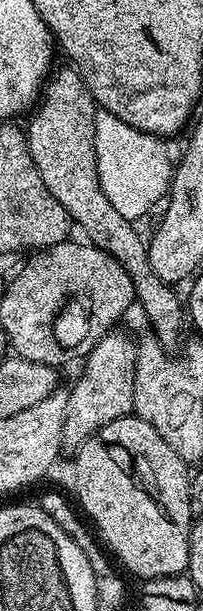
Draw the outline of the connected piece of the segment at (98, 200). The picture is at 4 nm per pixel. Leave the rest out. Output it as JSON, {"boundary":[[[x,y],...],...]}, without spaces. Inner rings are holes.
{"boundary":[[[72,66],[58,67],[46,79],[44,89],[28,117],[29,124],[25,128],[25,141],[31,150],[31,158],[35,162],[35,170],[39,170],[39,178],[55,194],[55,202],[67,210],[70,221],[86,232],[88,243],[102,248],[111,254],[133,282],[133,295],[136,303],[141,304],[149,324],[153,327],[152,335],[161,347],[166,350],[180,349],[183,344],[181,335],[187,328],[187,308],[177,297],[178,289],[165,284],[155,270],[151,270],[149,261],[149,245],[146,237],[136,232],[134,221],[123,218],[111,202],[107,202],[107,194],[103,194],[103,186],[99,182],[97,169],[97,151],[95,150],[95,116],[99,109],[87,90],[81,73]]]}

